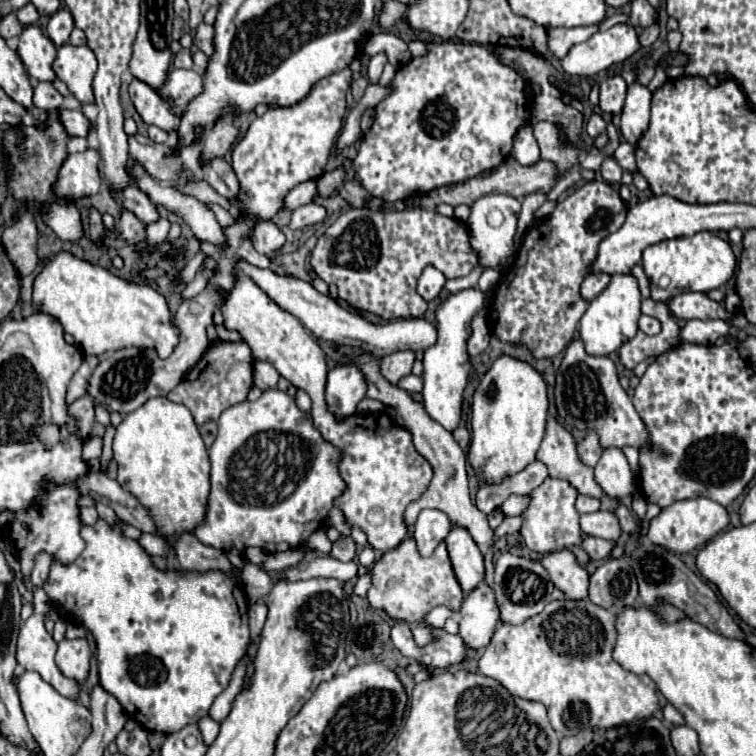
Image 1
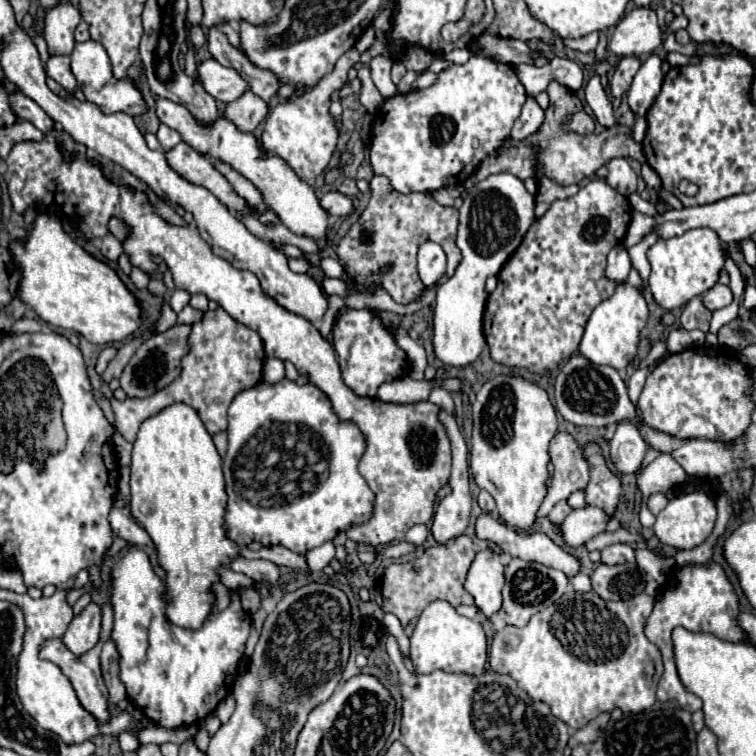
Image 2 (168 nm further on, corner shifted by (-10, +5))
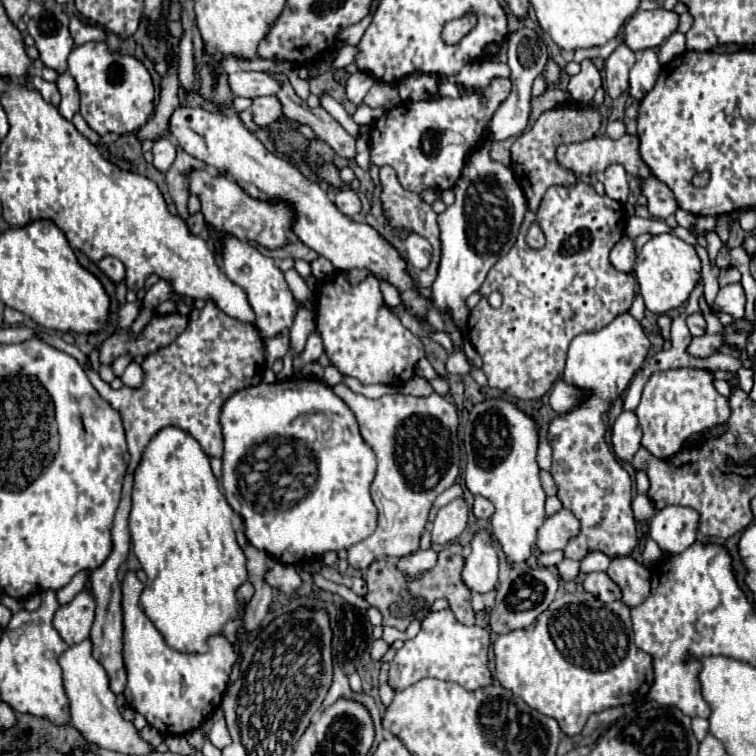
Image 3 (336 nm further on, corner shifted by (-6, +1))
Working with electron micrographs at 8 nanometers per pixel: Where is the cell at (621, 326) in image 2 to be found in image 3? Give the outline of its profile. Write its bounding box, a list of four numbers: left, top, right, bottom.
[548,312,650,560]

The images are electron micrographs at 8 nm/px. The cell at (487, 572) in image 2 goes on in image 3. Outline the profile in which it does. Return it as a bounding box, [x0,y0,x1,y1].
[462,530,498,592]

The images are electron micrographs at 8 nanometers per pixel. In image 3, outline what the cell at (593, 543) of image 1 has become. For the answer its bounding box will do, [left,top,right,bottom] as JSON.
[608,556,650,608]

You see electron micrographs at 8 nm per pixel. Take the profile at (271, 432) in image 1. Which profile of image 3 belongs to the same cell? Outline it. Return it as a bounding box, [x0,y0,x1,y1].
[220,376,378,564]

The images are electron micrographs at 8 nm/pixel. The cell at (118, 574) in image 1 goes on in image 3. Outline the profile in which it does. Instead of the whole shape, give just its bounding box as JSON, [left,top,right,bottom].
[122,572,236,736]

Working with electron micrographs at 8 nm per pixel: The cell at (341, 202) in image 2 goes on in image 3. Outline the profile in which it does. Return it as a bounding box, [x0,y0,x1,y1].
[332,190,362,216]

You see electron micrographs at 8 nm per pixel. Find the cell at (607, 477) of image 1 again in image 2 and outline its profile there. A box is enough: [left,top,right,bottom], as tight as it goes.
[610,424,648,474]

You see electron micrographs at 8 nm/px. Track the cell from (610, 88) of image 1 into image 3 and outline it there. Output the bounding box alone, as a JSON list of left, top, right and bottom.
[606,44,636,98]

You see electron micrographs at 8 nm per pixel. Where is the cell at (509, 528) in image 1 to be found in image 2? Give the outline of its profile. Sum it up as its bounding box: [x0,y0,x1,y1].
[538,432,590,518]

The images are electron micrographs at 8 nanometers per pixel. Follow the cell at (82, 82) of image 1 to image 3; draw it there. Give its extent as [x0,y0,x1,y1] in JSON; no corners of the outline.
[68,42,154,136]

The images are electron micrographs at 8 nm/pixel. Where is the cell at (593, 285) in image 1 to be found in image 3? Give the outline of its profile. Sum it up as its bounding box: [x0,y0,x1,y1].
[610,236,636,272]

